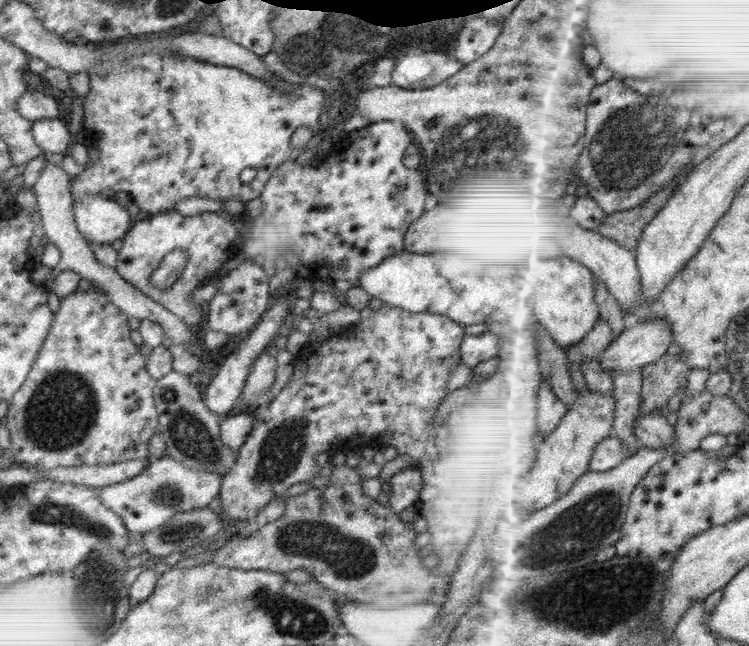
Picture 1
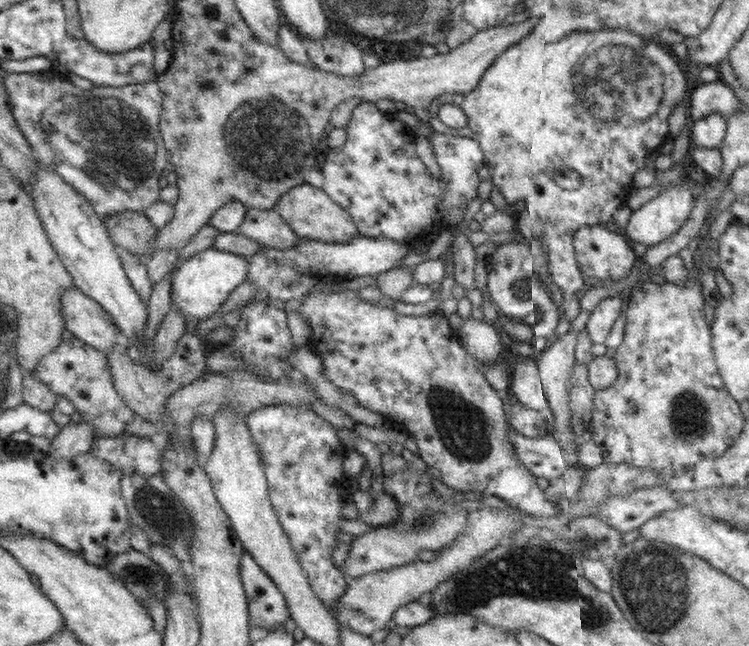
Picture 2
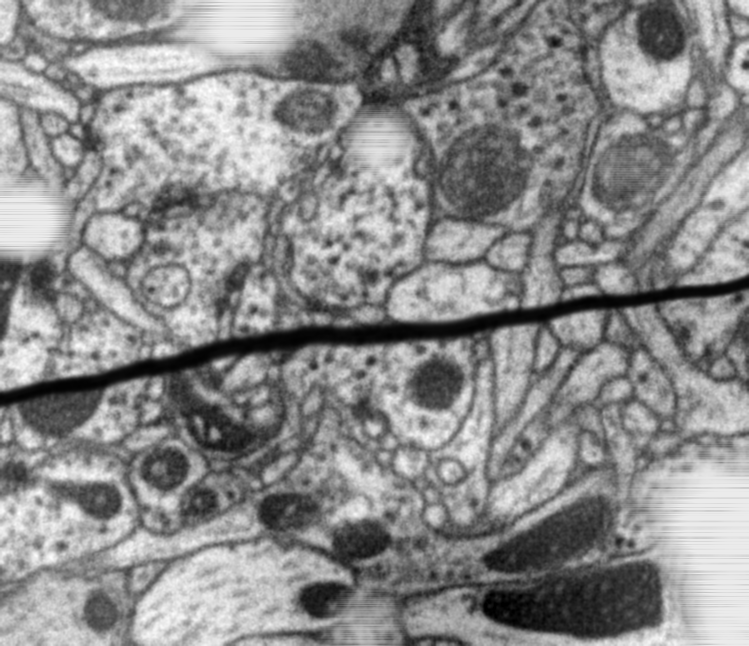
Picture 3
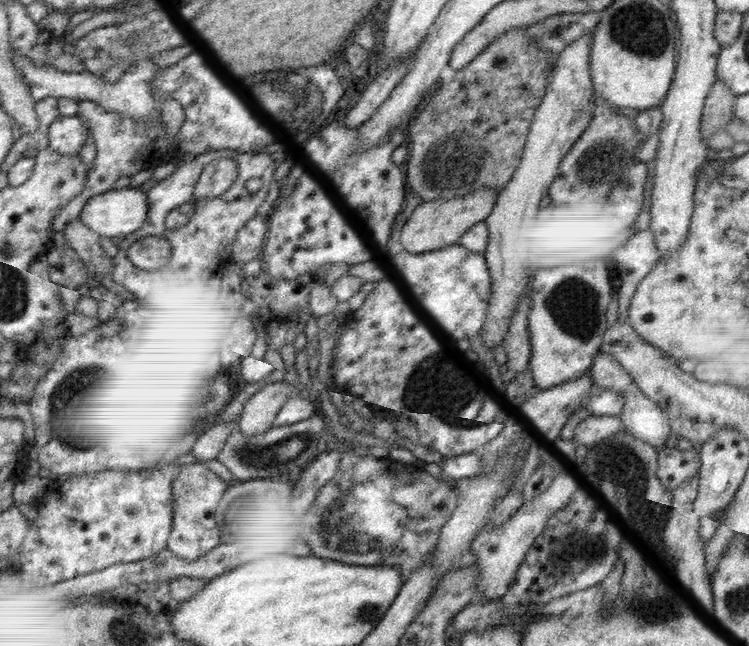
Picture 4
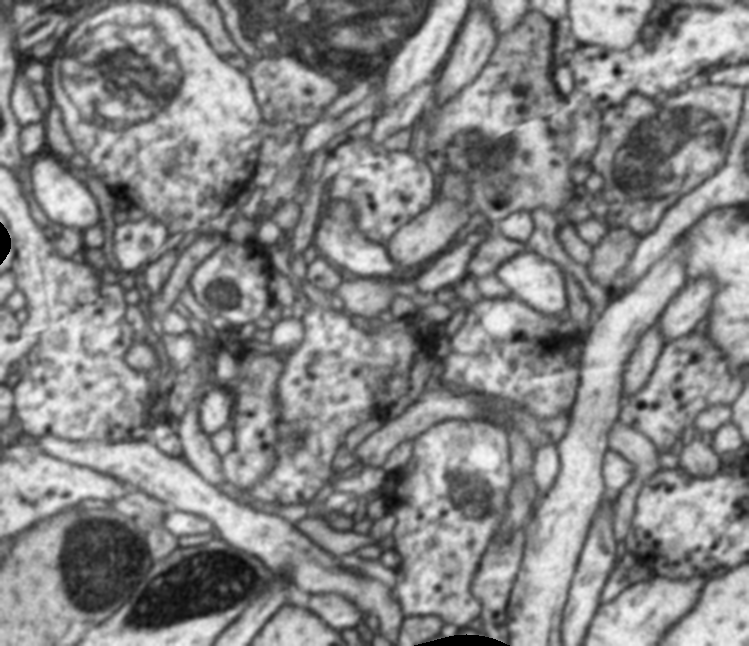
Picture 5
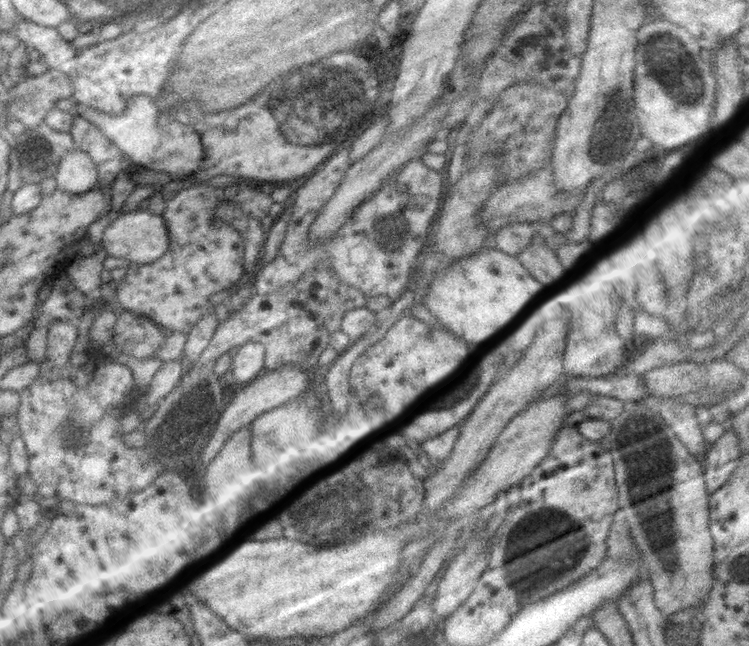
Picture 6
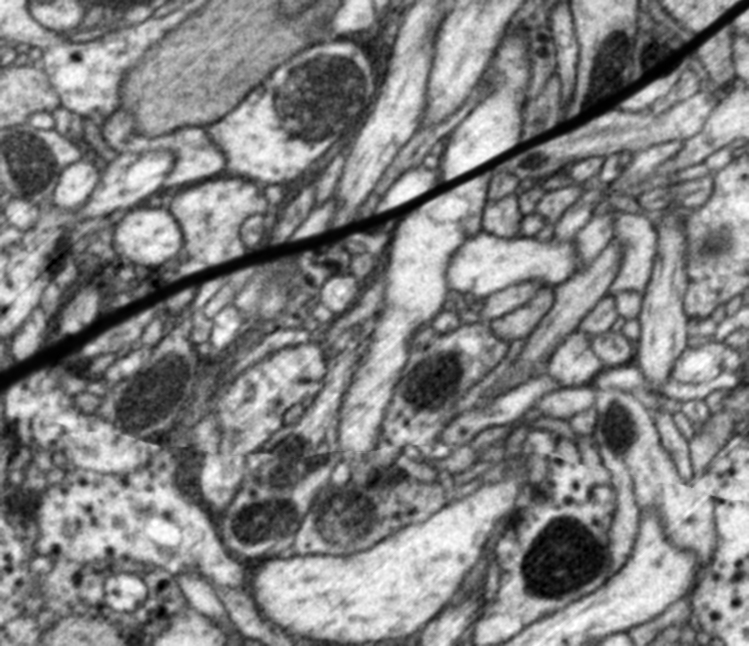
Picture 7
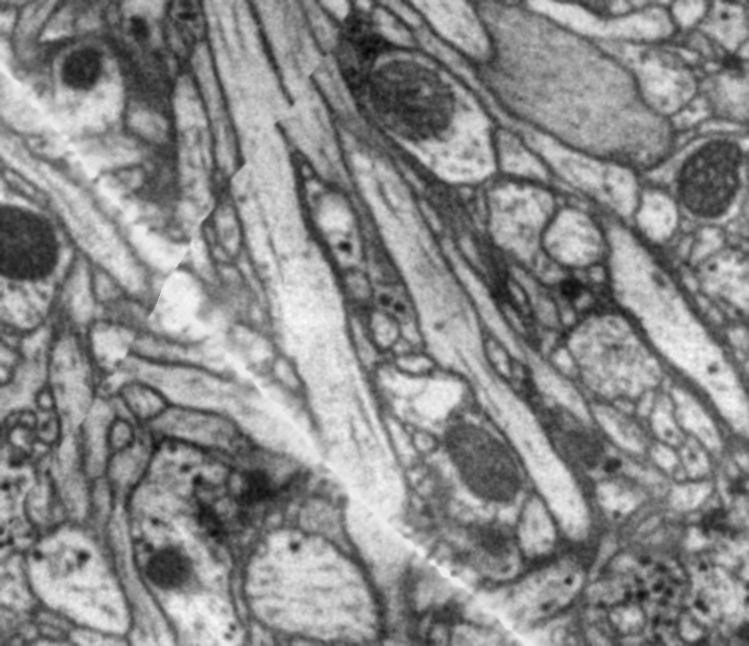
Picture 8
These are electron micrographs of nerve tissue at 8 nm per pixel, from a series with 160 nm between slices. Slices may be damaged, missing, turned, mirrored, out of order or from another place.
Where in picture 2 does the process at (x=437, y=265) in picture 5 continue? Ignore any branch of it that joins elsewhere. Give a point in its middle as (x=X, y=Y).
(x=266, y=227)

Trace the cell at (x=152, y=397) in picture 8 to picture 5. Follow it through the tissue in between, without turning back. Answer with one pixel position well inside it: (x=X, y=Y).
(x=539, y=283)

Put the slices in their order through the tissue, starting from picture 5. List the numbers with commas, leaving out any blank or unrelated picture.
5, 2, 1, 3, 4, 6, 7, 8

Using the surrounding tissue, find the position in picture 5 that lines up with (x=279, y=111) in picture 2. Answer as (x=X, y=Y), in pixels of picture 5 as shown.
(x=458, y=129)

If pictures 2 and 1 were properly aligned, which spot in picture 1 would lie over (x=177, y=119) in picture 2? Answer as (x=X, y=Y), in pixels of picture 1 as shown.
(x=570, y=126)

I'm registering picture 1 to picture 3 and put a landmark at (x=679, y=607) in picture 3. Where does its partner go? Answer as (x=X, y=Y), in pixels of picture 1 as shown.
(x=682, y=610)

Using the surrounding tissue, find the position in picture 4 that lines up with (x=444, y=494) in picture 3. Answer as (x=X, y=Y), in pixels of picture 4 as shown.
(x=475, y=499)

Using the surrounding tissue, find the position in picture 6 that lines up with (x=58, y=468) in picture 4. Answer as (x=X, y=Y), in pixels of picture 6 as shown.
(x=46, y=487)

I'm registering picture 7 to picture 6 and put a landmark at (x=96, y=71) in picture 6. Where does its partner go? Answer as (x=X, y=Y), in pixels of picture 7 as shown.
(x=92, y=72)

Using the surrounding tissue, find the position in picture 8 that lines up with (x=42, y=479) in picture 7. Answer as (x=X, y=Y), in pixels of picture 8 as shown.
(x=707, y=514)

